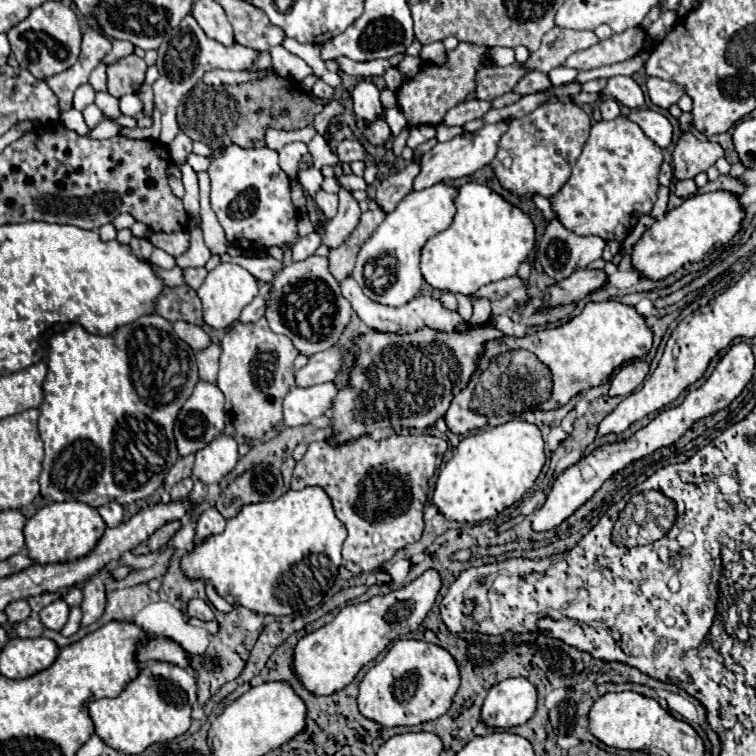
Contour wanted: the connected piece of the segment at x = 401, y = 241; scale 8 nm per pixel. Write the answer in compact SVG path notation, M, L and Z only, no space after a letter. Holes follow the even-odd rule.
M438 182L430 188L420 190L420 192L410 192L396 206L396 210L384 218L384 222L378 226L378 230L362 246L362 250L358 254L358 260L356 260L354 274L352 274L352 278L358 282L358 286L362 286L364 294L368 298L372 298L380 304L386 304L386 306L404 306L406 302L410 302L418 294L418 290L422 286L422 280L424 280L422 272L420 272L420 250L422 250L422 246L426 244L428 238L436 236L438 232L446 230L452 224L454 214L456 214L456 204L454 204L456 194L458 194L456 186L448 186L444 182ZM384 254L392 256L392 296L376 294L366 284L366 280L362 276L364 264L380 258Z

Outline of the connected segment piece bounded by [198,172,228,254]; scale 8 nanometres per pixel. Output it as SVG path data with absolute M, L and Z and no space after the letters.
M198 172L198 184L200 184L200 208L202 208L200 210L202 232L204 232L206 246L214 254L226 254L228 242L226 242L224 230L222 230L220 222L216 220L216 214L210 206L210 184L208 184L208 174L206 172Z

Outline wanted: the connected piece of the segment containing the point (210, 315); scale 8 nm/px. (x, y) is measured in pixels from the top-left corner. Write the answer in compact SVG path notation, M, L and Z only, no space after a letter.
M222 262L220 266L216 266L214 270L208 272L202 286L196 290L196 294L202 300L204 324L208 324L210 328L216 328L216 330L224 330L224 328L228 328L230 324L234 324L240 318L240 312L258 294L258 282L242 266L238 266L234 262Z

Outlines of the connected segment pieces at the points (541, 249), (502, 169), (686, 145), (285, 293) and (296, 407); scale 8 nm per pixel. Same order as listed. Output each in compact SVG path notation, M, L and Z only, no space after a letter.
M550 220L538 242L538 260L544 272L554 280L568 278L574 270L586 268L602 256L606 242L598 236L580 238L566 230L558 220Z
M548 100L534 112L512 120L506 134L498 144L494 160L494 172L500 184L518 196L552 196L560 190L560 184L568 180L582 148L588 140L590 116L570 100Z
M684 132L674 148L674 176L678 180L694 178L700 172L706 172L718 158L724 156L724 150L718 142L698 140L692 132Z
M314 254L302 262L284 266L284 270L272 278L272 284L272 296L266 304L266 318L272 332L288 336L294 342L294 348L308 358L338 342L340 334L350 324L352 306L342 296L338 282L330 274L326 256Z
M324 382L308 388L292 388L284 398L284 424L304 426L314 418L326 414L332 408L332 400L338 394L334 382Z

